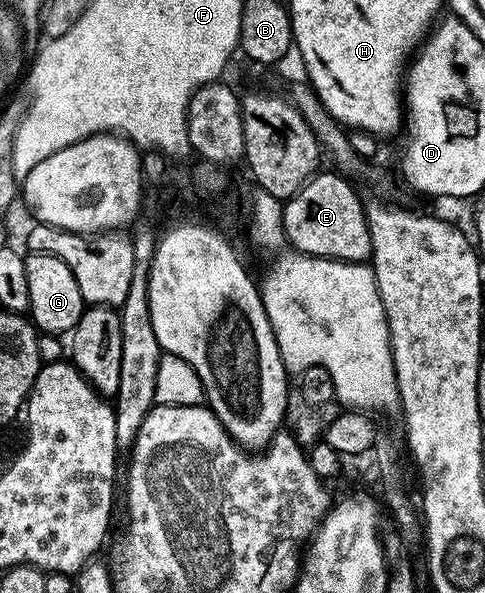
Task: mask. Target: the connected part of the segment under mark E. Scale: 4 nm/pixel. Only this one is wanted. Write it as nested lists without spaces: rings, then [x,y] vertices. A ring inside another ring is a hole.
[[[316,172],[283,207],[283,234],[292,250],[308,257],[330,257],[333,261],[363,263],[371,255],[371,229],[367,226],[367,210],[359,202],[355,189],[346,176],[338,172]]]

